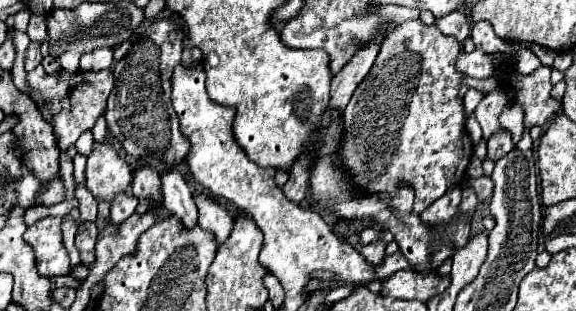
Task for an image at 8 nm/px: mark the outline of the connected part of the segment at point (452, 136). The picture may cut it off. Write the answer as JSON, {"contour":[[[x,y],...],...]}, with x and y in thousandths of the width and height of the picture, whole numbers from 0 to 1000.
{"contour":[[[727,61],[689,80],[661,138],[655,196],[641,248],[627,260],[606,338],[595,357],[595,473],[585,479],[578,524],[613,576],[613,608],[623,633],[651,621],[686,621],[693,588],[720,614],[717,685],[731,691],[752,646],[773,627],[783,601],[800,601],[811,576],[807,550],[818,524],[821,460],[807,421],[807,344],[797,318],[807,235],[790,222],[797,183],[793,125],[769,113],[762,93],[731,74]]]}

